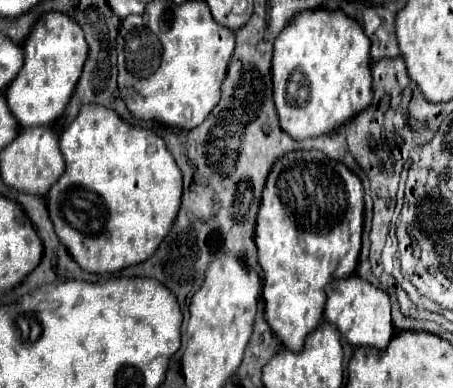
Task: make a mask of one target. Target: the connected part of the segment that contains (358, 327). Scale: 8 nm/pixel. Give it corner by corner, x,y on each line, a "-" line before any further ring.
352,274
342,280
334,280
326,286
326,308
324,318
340,328
340,334
350,346
372,346
384,350
394,336
390,322
390,298
384,290

